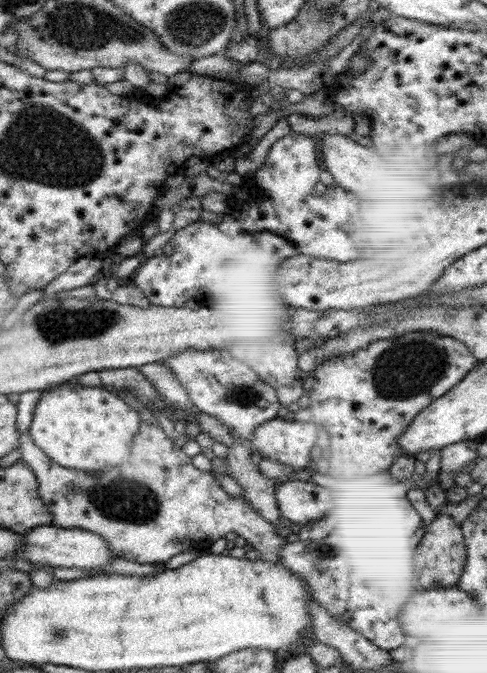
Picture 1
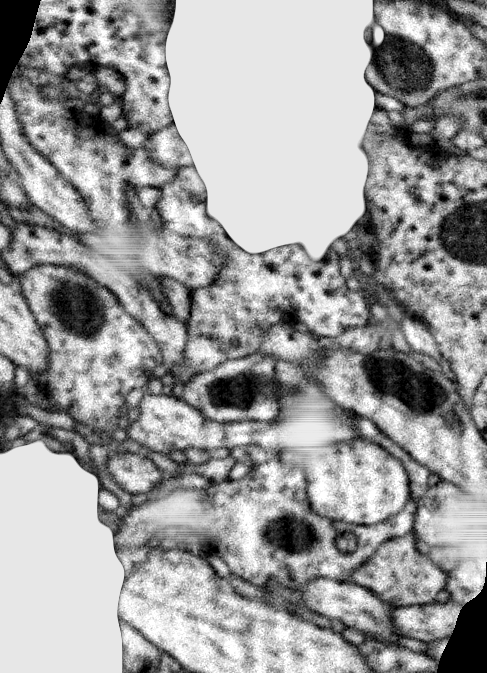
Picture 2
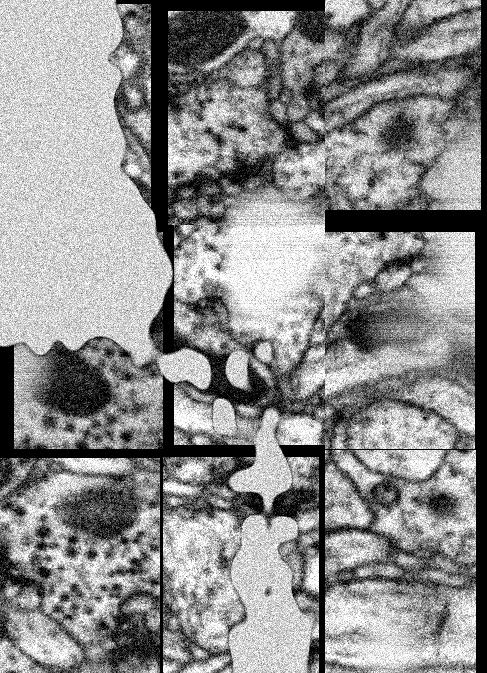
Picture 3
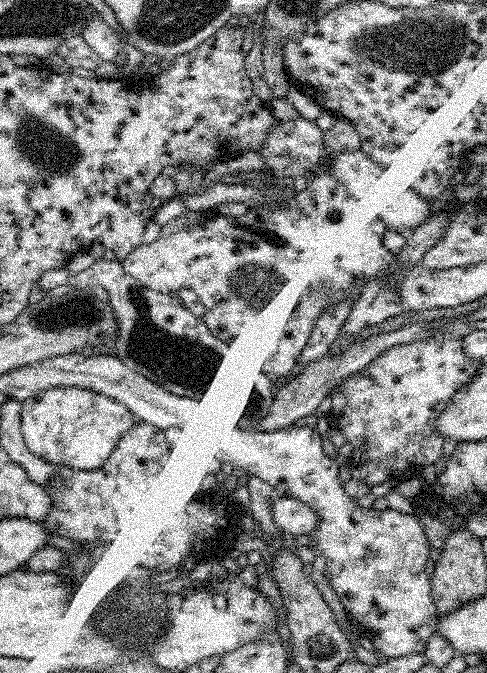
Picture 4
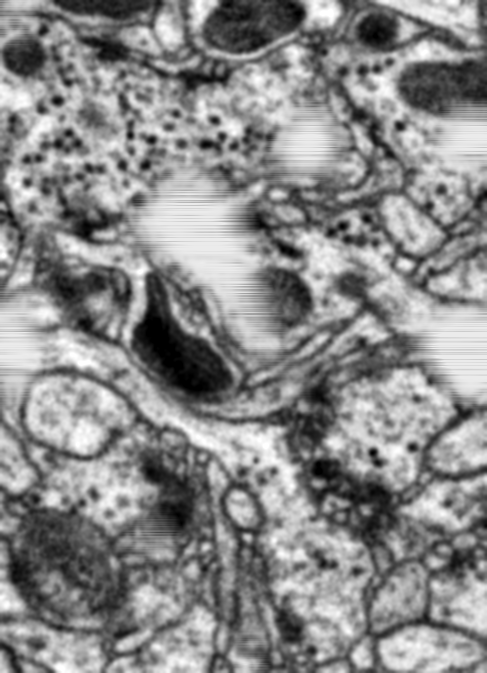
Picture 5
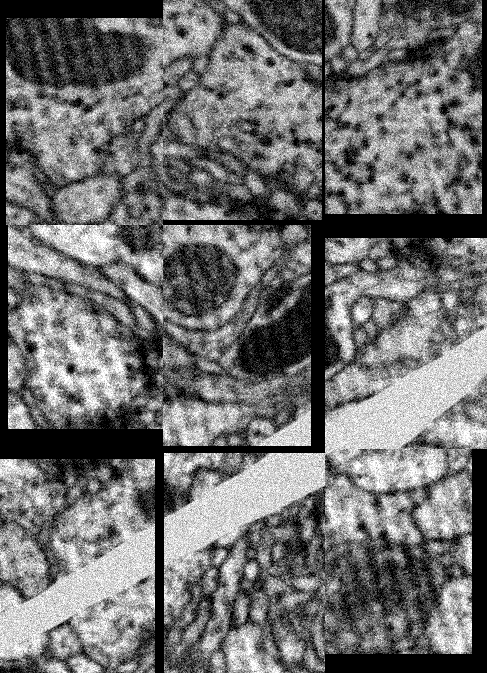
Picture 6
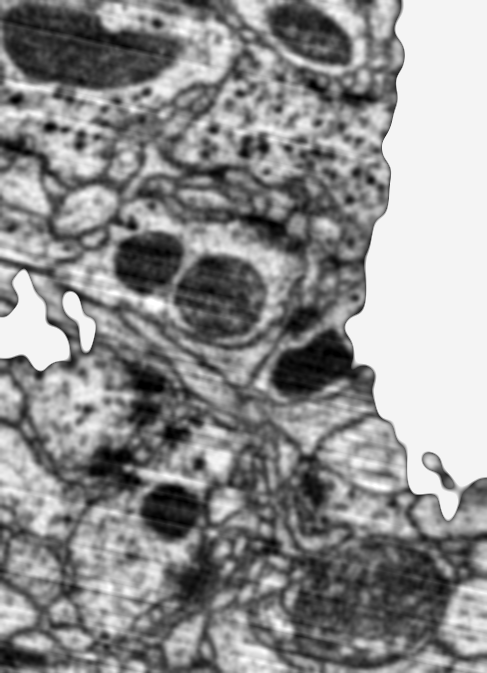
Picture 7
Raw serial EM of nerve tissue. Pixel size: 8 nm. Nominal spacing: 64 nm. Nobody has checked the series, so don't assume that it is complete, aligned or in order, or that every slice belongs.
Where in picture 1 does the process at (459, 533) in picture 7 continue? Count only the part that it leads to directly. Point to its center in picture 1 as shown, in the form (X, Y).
(8, 499)

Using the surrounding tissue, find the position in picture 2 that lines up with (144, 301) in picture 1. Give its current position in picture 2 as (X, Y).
(348, 339)

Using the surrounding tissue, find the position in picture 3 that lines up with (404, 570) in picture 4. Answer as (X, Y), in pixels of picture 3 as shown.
(222, 567)

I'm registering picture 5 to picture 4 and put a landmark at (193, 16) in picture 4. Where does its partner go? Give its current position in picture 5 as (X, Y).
(268, 26)

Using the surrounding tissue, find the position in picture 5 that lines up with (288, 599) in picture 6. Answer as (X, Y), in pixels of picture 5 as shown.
(163, 568)

